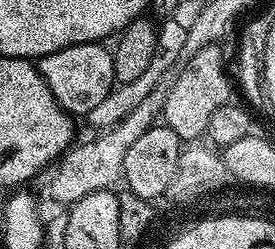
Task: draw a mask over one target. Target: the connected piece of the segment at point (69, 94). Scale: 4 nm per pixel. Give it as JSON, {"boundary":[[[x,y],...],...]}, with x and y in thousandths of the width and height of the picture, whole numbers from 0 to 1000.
{"boundary":[[[375,169],[265,177],[138,237],[135,261],[178,369],[193,369],[207,418],[247,462],[316,458],[327,442],[353,438],[400,386],[404,357],[422,357],[411,225],[404,201],[382,189]]]}

